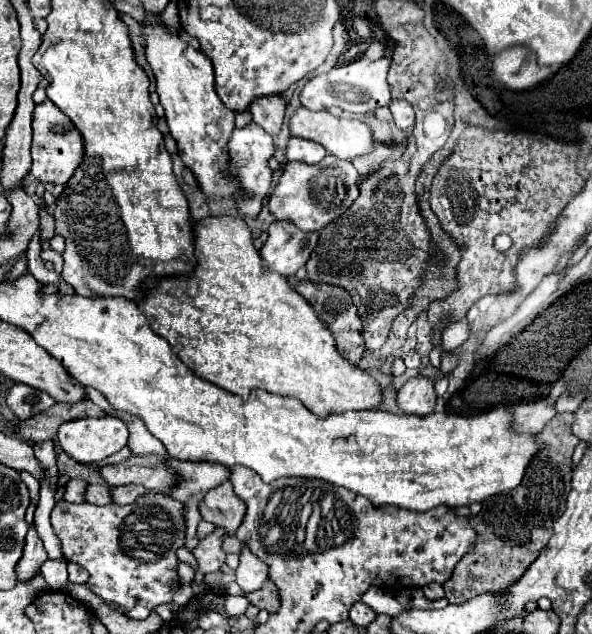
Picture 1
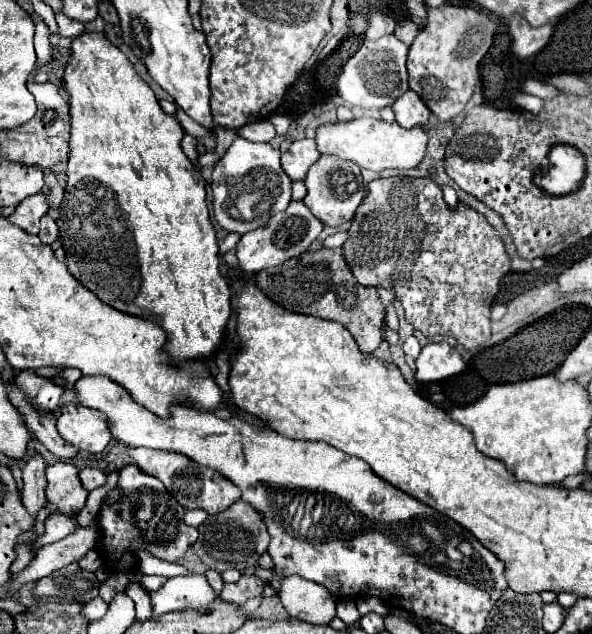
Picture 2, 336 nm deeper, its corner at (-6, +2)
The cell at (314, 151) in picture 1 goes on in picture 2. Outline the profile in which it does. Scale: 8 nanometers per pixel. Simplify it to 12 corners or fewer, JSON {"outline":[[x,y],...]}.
{"outline":[[314,138],[294,140],[282,154],[290,180],[304,180],[320,158]]}

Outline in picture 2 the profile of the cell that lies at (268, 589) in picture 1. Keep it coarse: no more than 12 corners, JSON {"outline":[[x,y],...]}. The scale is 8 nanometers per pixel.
{"outline":[[242,576],[224,584],[220,598],[242,608],[246,600],[258,598],[264,582],[256,576]]}

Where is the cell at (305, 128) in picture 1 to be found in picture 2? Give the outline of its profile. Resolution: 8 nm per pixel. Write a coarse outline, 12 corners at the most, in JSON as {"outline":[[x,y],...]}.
{"outline":[[374,118],[316,128],[322,154],[360,168],[414,168],[422,128]]}

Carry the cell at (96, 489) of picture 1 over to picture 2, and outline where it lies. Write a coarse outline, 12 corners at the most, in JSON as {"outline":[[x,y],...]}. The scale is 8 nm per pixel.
{"outline":[[56,462],[46,470],[48,502],[78,514],[88,498],[80,468]]}

